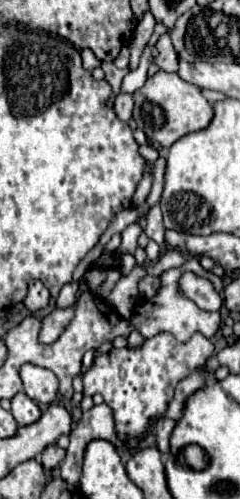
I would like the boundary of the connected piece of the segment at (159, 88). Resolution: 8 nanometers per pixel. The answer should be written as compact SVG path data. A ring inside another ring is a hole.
M157 71L147 79L147 83L141 89L133 93L133 99L133 119L137 123L137 129L141 129L149 141L157 141L163 149L169 149L177 139L181 139L187 133L205 129L213 117L213 107L201 95L201 89L183 81L177 73Z

